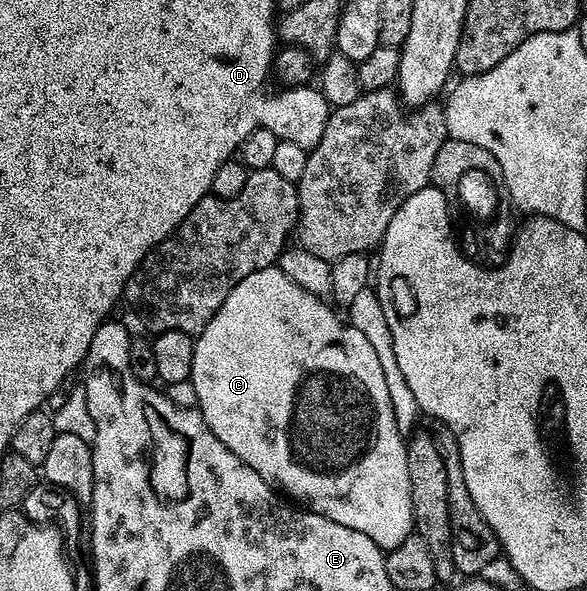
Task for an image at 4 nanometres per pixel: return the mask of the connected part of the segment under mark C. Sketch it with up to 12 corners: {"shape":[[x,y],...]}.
{"shape":[[276,266],[197,333],[208,430],[376,546],[414,532],[372,342]]}

